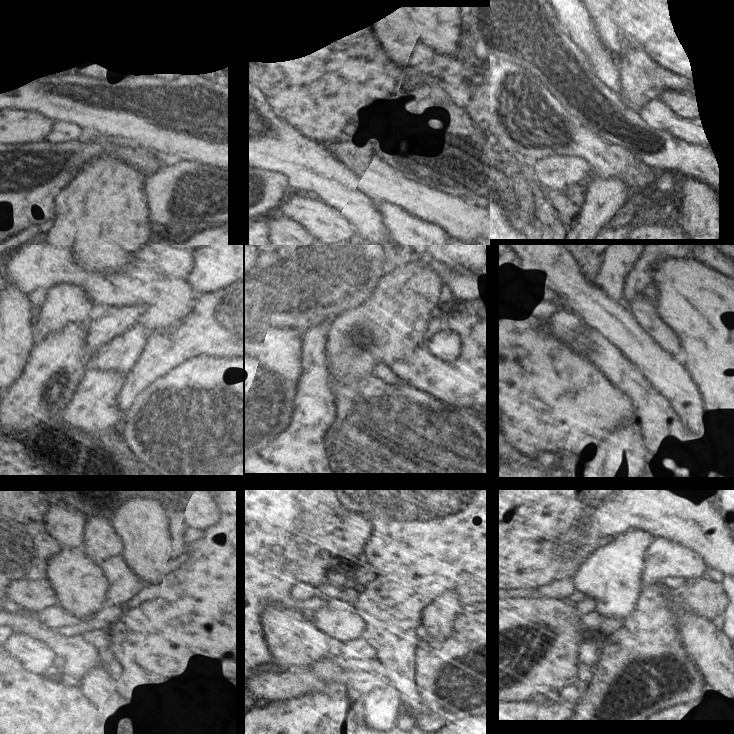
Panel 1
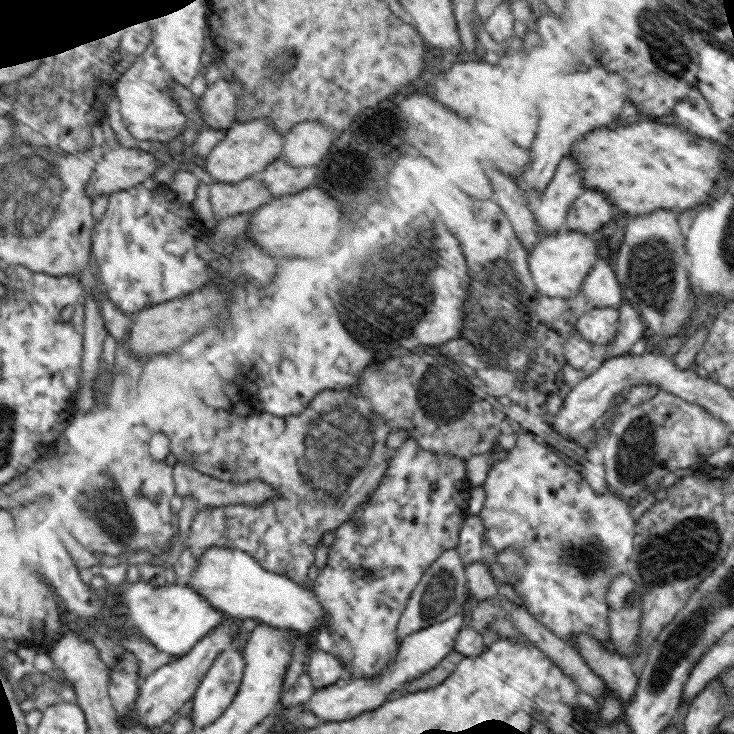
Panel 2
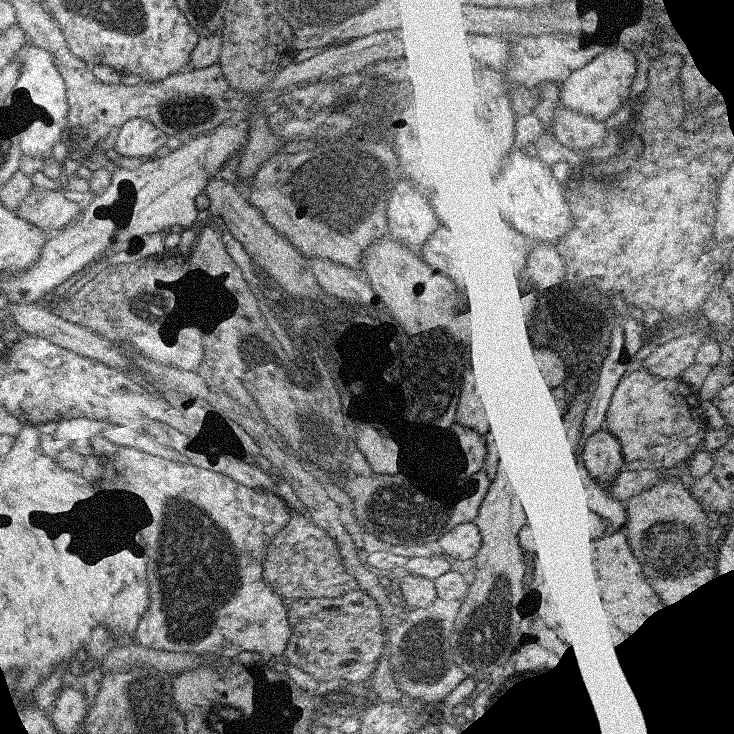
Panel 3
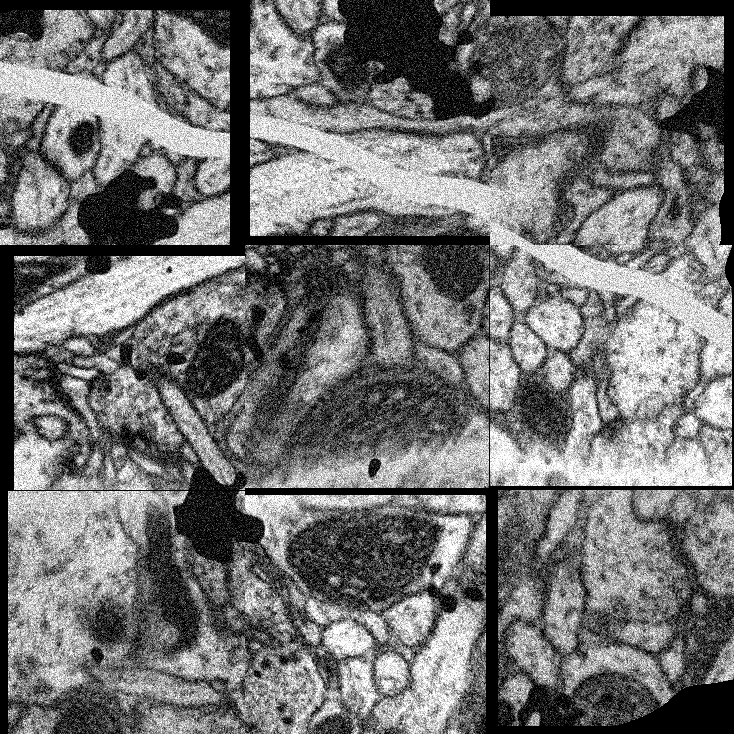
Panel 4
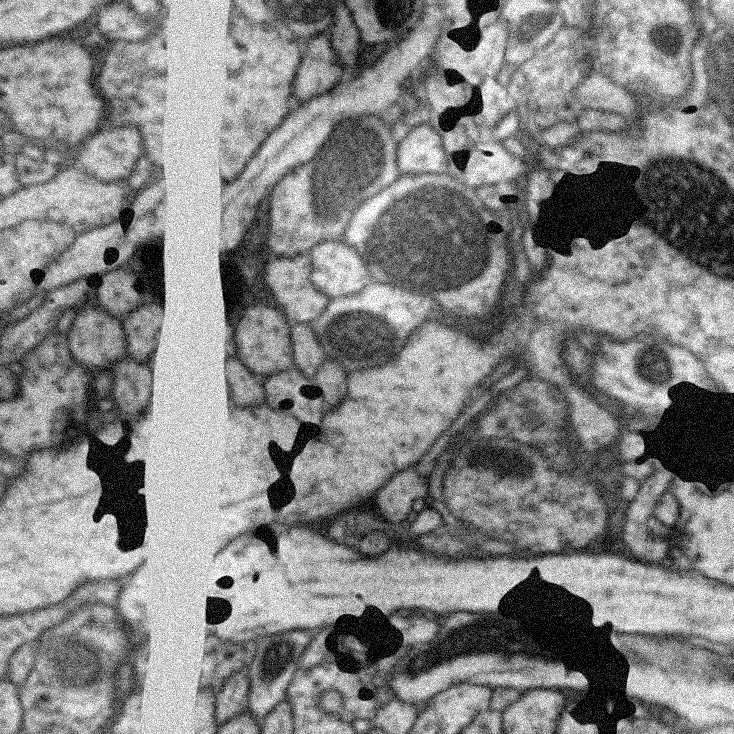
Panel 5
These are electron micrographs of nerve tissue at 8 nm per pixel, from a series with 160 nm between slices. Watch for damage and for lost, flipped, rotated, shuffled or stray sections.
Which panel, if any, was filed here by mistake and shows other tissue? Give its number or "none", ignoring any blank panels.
none

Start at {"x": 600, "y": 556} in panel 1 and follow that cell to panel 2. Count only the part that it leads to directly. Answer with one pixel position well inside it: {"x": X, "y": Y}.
{"x": 174, "y": 618}

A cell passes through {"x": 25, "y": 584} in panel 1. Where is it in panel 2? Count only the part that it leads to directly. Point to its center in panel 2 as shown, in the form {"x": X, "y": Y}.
{"x": 219, "y": 109}

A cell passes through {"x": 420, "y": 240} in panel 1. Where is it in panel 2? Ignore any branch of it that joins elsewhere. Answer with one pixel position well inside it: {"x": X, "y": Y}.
{"x": 587, "y": 402}

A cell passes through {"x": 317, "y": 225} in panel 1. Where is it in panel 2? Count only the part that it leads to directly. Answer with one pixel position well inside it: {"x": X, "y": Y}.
{"x": 631, "y": 328}

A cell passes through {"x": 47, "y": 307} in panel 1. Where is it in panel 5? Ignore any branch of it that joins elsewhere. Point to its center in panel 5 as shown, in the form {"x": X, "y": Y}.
{"x": 321, "y": 67}

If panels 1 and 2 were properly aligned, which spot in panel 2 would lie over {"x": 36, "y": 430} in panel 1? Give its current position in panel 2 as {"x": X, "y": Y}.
{"x": 376, "y": 113}

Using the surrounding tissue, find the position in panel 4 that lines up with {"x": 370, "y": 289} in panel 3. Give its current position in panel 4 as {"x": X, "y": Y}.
{"x": 449, "y": 348}

